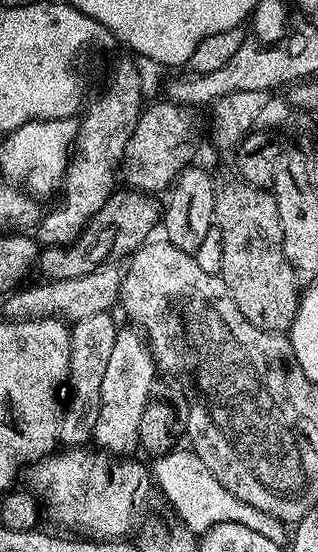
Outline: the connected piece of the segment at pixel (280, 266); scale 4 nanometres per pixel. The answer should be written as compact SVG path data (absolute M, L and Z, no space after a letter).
M240 179L220 182L217 185L215 199L215 227L223 239L223 267L220 277L231 291L231 299L235 299L235 307L243 311L243 315L255 327L268 333L288 334L297 318L297 308L301 305L302 294L298 291L299 282L291 263L283 249L283 223L279 219L279 207L275 207L275 199L268 188L252 185Z

